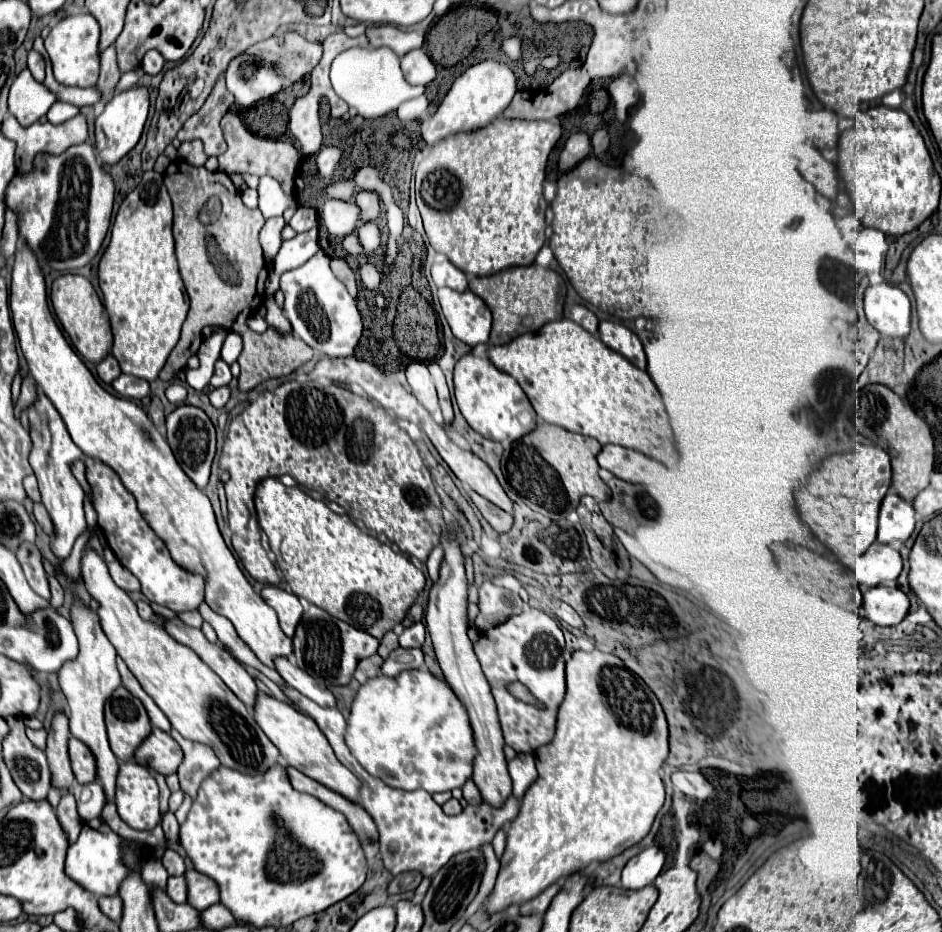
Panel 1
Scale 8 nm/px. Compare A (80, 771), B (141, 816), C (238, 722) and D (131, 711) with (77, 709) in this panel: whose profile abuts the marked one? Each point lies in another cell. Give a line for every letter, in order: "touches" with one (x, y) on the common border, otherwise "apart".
A: touches (89, 751)
B: touches (115, 781)
C: touches (105, 634)
D: touches (105, 725)

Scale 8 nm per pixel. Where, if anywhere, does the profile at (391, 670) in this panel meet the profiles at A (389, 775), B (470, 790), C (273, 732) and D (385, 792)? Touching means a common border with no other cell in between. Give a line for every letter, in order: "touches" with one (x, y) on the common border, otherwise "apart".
A: touches (400, 671)
B: apart
C: apart
D: apart

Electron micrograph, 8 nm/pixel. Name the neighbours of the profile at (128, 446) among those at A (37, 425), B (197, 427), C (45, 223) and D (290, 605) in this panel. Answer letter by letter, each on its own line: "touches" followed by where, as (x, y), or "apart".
A: touches (64, 423)
B: touches (179, 464)
C: touches (32, 252)
D: touches (276, 614)

